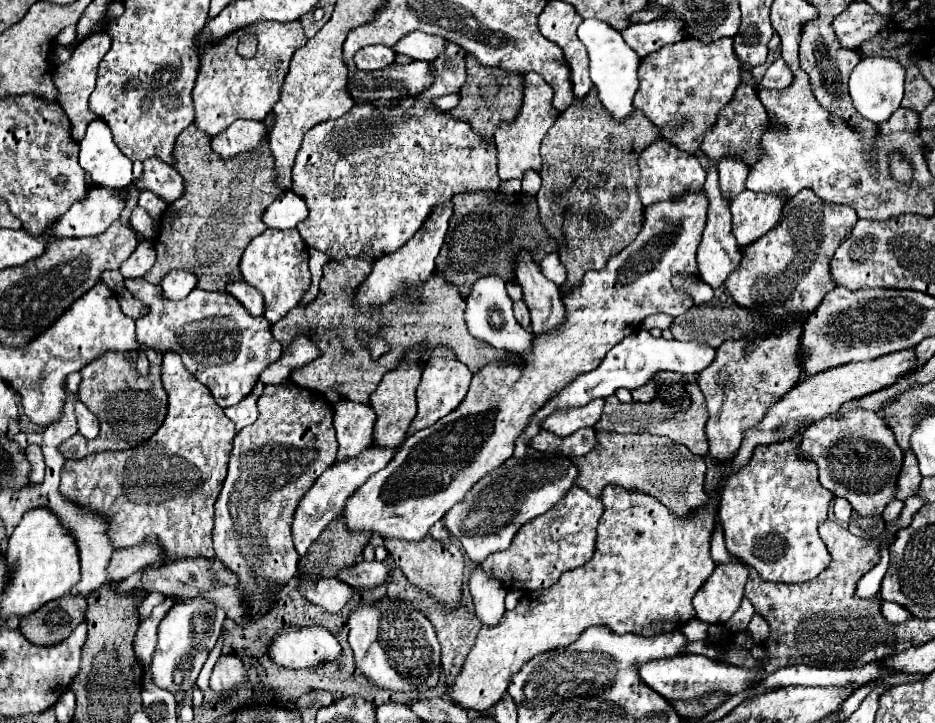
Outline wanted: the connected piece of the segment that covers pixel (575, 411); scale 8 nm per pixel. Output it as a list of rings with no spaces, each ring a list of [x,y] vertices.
[[[592,400],[590,404],[582,406],[582,408],[572,408],[566,412],[554,412],[552,416],[548,416],[544,420],[544,430],[550,430],[558,436],[568,436],[584,426],[594,426],[596,420],[600,420],[604,408],[604,400]]]

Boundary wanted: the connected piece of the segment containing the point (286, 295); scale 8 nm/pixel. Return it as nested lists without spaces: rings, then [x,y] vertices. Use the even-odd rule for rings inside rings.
[[[264,230],[256,236],[244,250],[240,260],[240,272],[244,280],[262,292],[266,312],[264,316],[274,324],[284,314],[288,314],[294,306],[300,304],[304,294],[308,292],[312,278],[308,270],[308,248],[300,240],[300,234],[294,230]]]

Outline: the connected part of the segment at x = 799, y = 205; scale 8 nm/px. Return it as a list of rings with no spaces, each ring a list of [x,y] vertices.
[[[800,190],[784,204],[778,224],[754,244],[742,248],[742,264],[726,280],[728,292],[736,304],[762,308],[776,320],[790,312],[812,312],[836,288],[830,278],[830,260],[856,222],[858,216],[850,206],[822,202],[812,190]]]

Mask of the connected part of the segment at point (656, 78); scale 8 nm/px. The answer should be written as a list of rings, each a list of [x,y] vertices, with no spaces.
[[[724,38],[708,46],[698,40],[682,40],[646,56],[640,62],[638,76],[640,88],[634,100],[636,108],[642,110],[644,116],[648,116],[648,120],[658,128],[684,124],[670,142],[680,150],[694,154],[696,144],[700,144],[700,134],[708,128],[708,124],[712,124],[716,112],[732,98],[740,84],[740,60],[732,50],[732,38]]]

